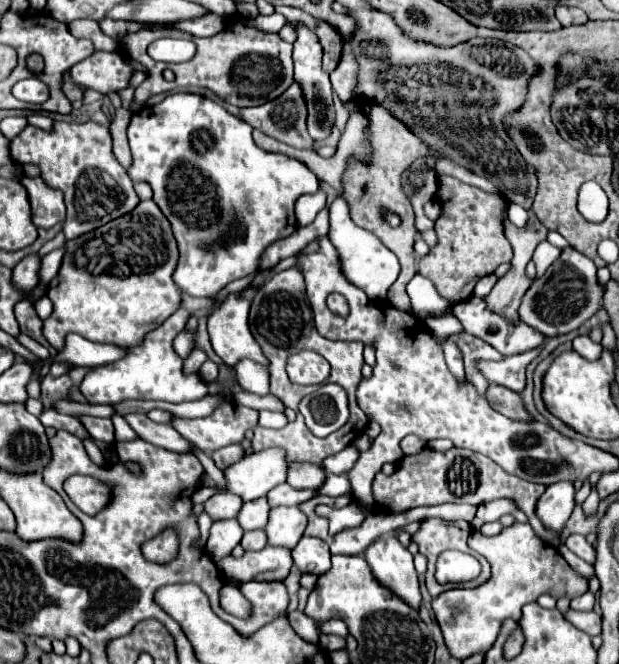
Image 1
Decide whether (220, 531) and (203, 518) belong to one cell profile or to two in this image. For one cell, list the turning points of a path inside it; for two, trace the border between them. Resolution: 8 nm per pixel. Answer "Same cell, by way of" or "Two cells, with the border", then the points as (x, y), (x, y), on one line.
Two cells, with the border (204, 546), (206, 545), (207, 540), (209, 540), (210, 529), (211, 526), (213, 526), (214, 521)

